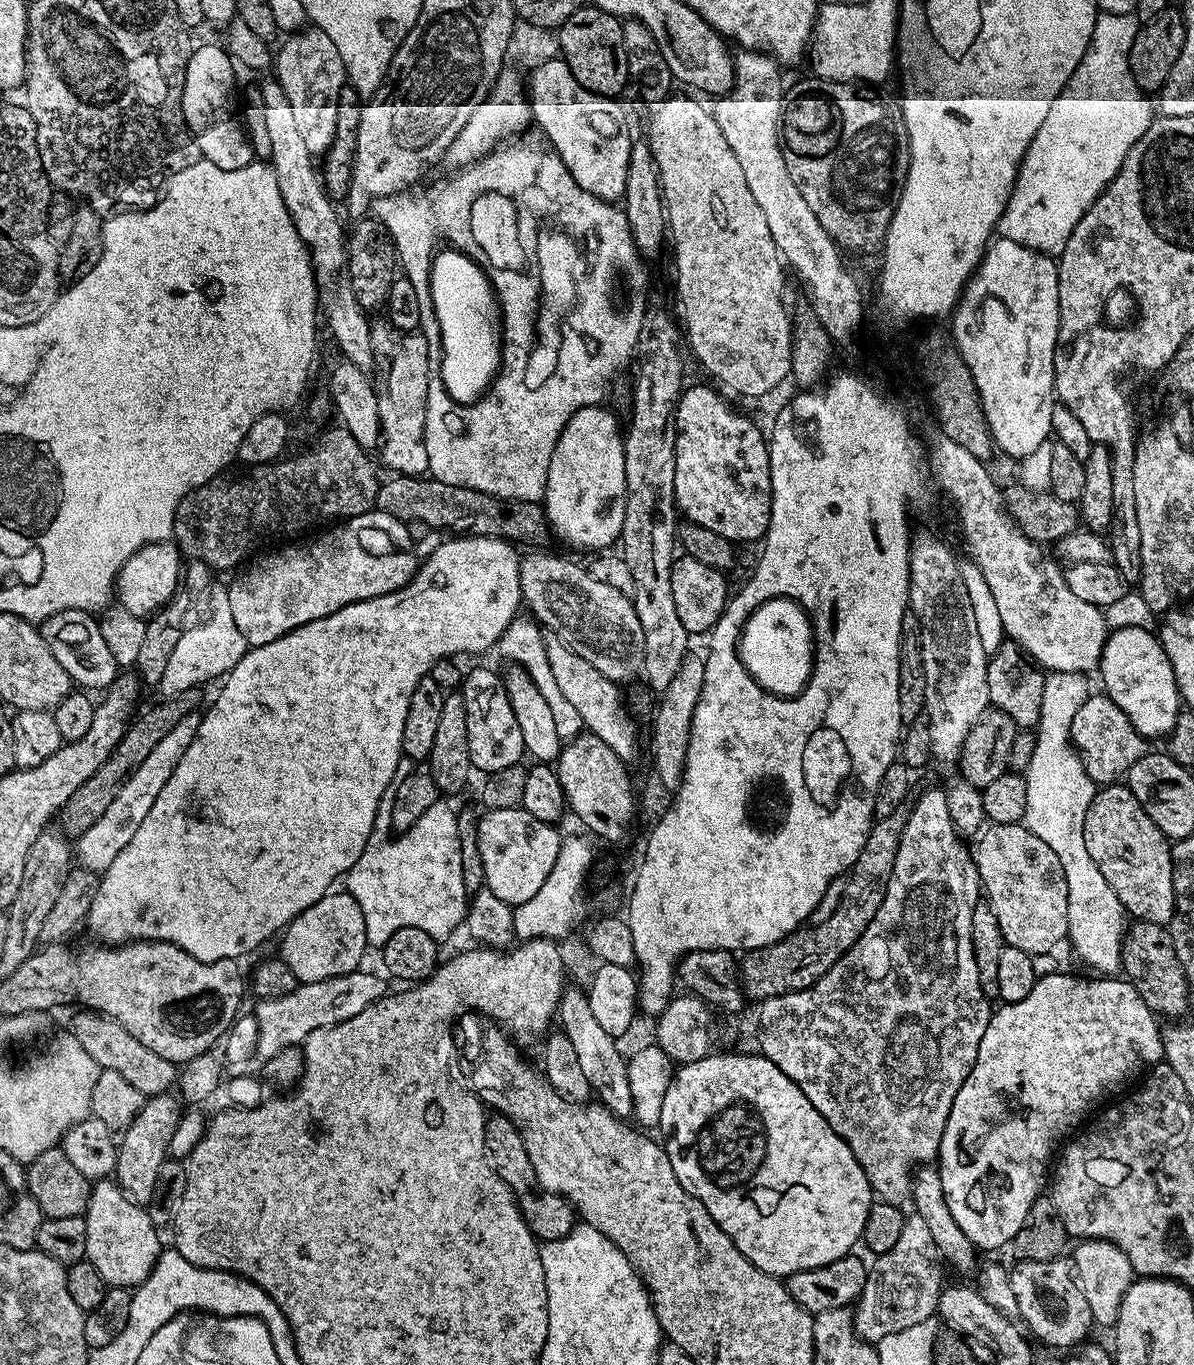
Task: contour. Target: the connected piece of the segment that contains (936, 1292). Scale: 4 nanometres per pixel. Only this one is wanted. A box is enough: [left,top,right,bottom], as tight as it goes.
[854,1214,946,1342]

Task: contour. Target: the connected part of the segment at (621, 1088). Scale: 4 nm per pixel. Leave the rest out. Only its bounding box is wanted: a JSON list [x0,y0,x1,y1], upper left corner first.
[558,987,632,1118]

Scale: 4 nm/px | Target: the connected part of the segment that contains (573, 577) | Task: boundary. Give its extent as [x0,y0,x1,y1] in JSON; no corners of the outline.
[520,552,644,682]

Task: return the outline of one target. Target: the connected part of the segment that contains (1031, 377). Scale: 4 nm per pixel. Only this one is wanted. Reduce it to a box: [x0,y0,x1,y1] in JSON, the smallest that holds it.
[951,238,1058,458]

